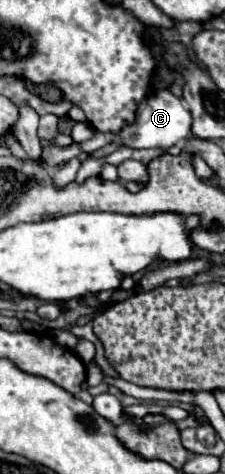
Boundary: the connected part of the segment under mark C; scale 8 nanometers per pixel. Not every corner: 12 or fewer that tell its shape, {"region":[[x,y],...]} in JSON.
{"region":[[168,89],[150,93],[120,131],[130,149],[168,149],[192,115]]}

